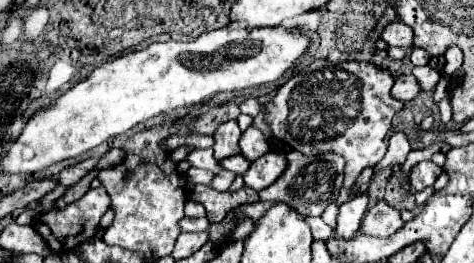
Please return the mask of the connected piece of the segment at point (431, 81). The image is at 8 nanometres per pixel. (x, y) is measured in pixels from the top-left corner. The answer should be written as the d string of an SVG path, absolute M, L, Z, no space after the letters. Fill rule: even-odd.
M419 66L419 68L413 68L413 76L417 78L417 84L423 88L423 90L433 90L439 82L439 72L433 70L431 66Z

